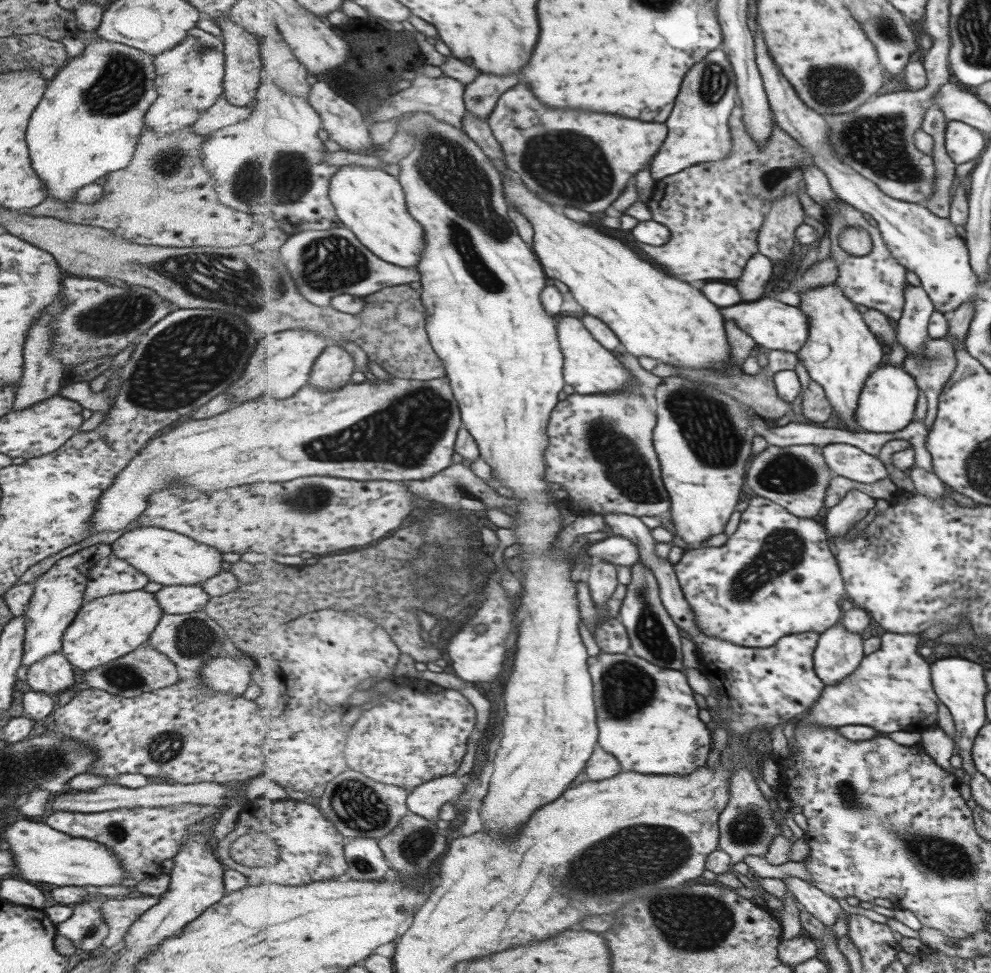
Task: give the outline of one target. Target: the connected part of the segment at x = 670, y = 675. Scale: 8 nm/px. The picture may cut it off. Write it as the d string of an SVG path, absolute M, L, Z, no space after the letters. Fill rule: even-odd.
M603 653L588 659L594 680L594 699L598 709L599 746L613 754L622 764L622 770L637 770L643 774L691 774L707 764L711 752L711 732L699 718L699 704L683 671L661 668L651 661L627 653Z

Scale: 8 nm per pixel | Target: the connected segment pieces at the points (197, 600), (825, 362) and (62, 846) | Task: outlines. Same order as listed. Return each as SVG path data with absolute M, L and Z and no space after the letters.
M167 585L154 593L163 614L189 614L201 611L210 596L199 585Z
M833 283L807 289L799 294L801 302L798 308L807 314L810 320L810 335L803 348L798 352L798 360L806 368L810 378L825 389L826 395L839 414L844 424L849 428L855 428L856 412L863 387L867 380L883 365L885 360L885 348L881 346L879 337L870 329L866 318L857 310L857 304L847 298L846 292L839 286L839 283Z
M19 820L5 828L3 840L9 844L5 852L13 854L18 878L31 883L44 882L53 886L115 886L124 880L124 870L111 850L94 840L71 838L55 832L41 822Z

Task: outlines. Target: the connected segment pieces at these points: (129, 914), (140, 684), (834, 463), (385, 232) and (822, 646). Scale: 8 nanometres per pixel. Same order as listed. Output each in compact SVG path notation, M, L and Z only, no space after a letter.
M133 894L99 904L100 913L108 926L108 933L102 940L101 949L111 950L119 946L131 923L157 904L158 900L159 896Z
M145 644L115 660L111 660L111 662L86 670L82 682L88 688L102 690L113 696L131 698L144 692L151 692L175 684L179 680L175 668L176 666L167 658L166 654L157 652Z
M828 444L821 448L835 475L863 484L875 484L889 476L880 457L873 456L852 444Z
M364 166L346 167L331 179L330 199L345 226L349 226L362 244L378 258L403 268L417 268L423 260L423 225L407 212L403 186L396 176L383 169Z
M840 621L821 634L814 652L814 667L826 686L831 686L850 677L866 655L861 635L847 630Z

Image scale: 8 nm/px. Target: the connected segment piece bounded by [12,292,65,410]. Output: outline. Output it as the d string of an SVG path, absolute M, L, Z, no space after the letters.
M58 292L55 295L55 301L51 305L47 305L43 309L43 313L29 327L22 350L22 376L15 389L12 410L23 410L32 404L47 400L55 396L60 389L59 382L63 372L65 372L65 367L48 352L48 346L50 345L50 328L48 324L52 321L55 314L63 312L63 308L65 308L63 307L63 297Z

